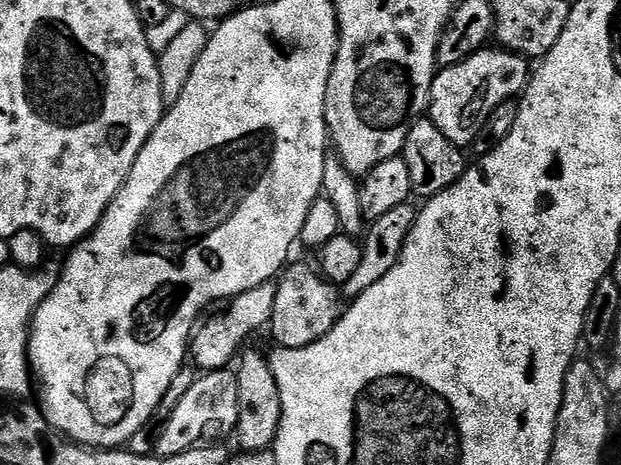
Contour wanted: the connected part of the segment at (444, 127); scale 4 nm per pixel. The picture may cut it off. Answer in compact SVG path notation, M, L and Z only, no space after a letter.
M503 48L492 49L479 50L458 64L443 67L432 82L431 120L446 140L461 148L471 147L481 137L490 112L494 112L498 104L523 95L524 87L528 85L529 59Z

